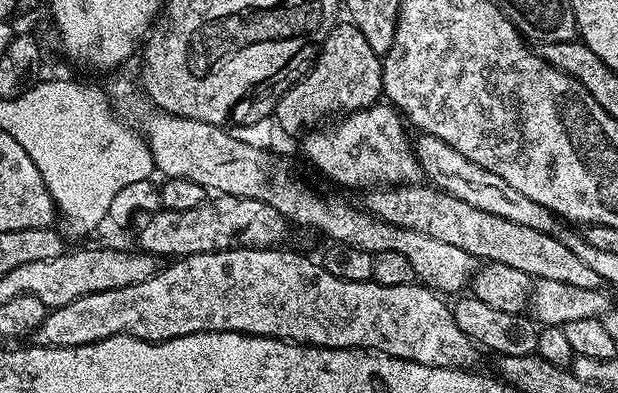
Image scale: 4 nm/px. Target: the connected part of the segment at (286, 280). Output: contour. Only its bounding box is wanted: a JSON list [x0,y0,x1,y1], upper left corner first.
[32,247,478,369]

